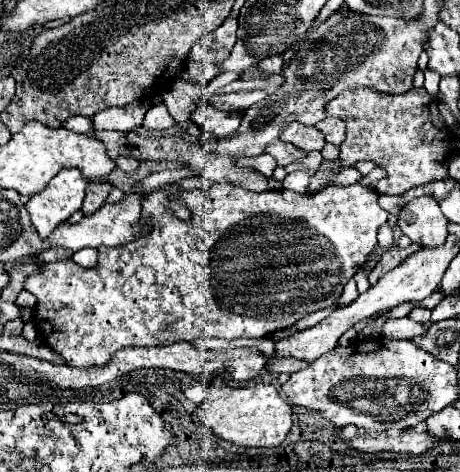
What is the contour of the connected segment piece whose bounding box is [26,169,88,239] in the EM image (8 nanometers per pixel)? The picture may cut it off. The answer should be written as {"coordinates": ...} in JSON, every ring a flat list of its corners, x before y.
{"coordinates":[[64,169,36,197,30,197,26,209,40,239,48,239,60,223,82,207,86,185,88,181,80,171]]}

